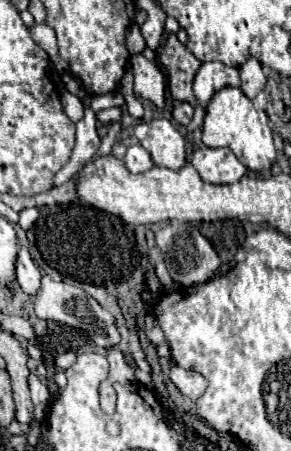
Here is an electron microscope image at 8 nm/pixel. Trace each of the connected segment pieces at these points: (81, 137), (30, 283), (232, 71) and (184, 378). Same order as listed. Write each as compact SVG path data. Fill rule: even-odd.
M86 109L84 119L76 123L76 145L74 145L72 157L54 177L56 187L70 181L96 155L100 147L100 135L96 131L96 123L98 123L96 113L92 109Z
M22 247L20 253L18 253L18 259L16 259L16 279L18 279L18 285L22 287L24 293L34 297L40 291L40 277L42 277L42 273L34 265L28 249Z
M220 61L202 63L194 79L194 93L198 103L206 109L212 95L224 87L240 87L240 73L236 67L228 67Z
M172 367L170 379L180 389L180 393L190 397L192 401L196 401L204 393L204 389L208 387L208 381L204 377L200 377L200 373L188 371L188 369L182 369L182 367Z

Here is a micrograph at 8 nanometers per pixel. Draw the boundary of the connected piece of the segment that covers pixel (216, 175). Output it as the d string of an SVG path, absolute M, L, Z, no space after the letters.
M196 149L190 163L198 175L212 185L236 183L248 171L230 149Z

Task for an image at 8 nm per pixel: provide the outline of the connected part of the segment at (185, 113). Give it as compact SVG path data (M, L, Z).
M176 103L176 107L172 111L172 117L178 123L190 123L192 115L194 115L194 105L190 105L190 103Z

